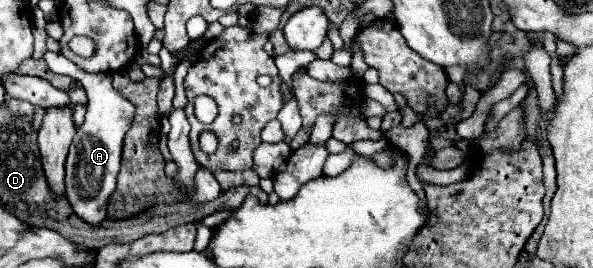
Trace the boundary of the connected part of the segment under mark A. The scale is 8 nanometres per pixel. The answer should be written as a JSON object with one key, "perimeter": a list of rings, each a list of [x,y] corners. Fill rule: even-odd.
{"perimeter":[[[46,52],[44,60],[48,68],[56,74],[66,74],[72,80],[80,82],[88,94],[88,110],[86,120],[78,128],[70,154],[66,160],[66,198],[70,202],[72,212],[82,218],[84,222],[98,226],[106,218],[106,204],[112,192],[116,190],[116,176],[120,170],[120,154],[122,154],[122,140],[128,132],[134,116],[134,106],[124,100],[114,87],[110,73],[84,72],[82,68],[76,68],[68,58],[56,52]]]}

